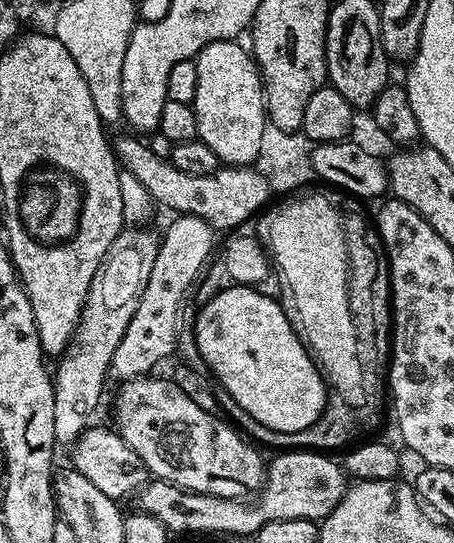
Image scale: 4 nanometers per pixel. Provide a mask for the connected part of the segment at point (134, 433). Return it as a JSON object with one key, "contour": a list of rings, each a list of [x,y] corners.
{"contour":[[[160,375],[124,382],[113,405],[116,432],[143,459],[154,478],[190,489],[192,493],[232,501],[256,494],[265,483],[267,468],[266,458],[261,458],[257,450],[260,448],[246,440],[230,422],[229,426],[208,413],[199,402],[192,401],[175,382]]]}

